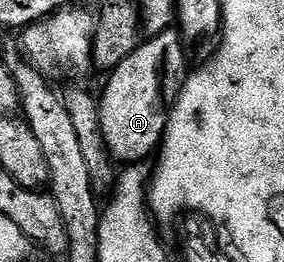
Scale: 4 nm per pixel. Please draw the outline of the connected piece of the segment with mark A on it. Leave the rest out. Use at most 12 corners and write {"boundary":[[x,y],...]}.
{"boundary":[[179,30],[107,76],[101,129],[120,165],[151,160],[190,74]]}

